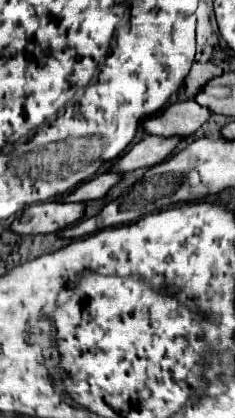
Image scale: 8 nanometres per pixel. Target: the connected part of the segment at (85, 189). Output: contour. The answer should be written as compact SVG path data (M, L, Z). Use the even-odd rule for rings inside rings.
M108 171L98 173L94 179L78 185L70 195L60 197L56 201L58 203L82 203L82 201L88 201L88 199L100 199L118 181L120 181L120 175L116 175L116 173L108 173Z

